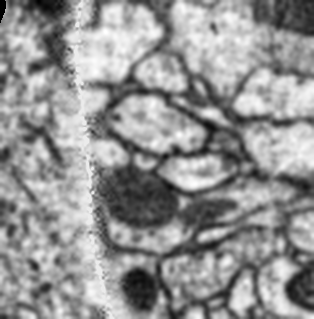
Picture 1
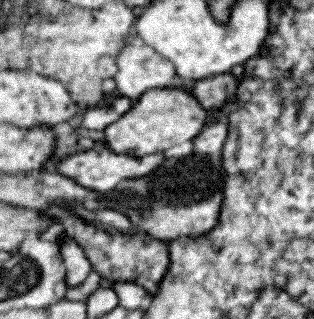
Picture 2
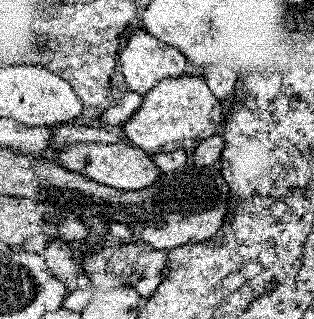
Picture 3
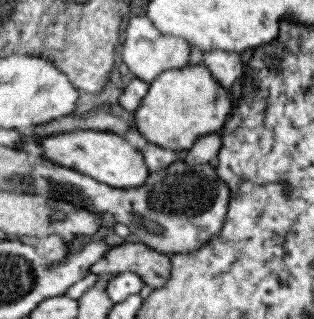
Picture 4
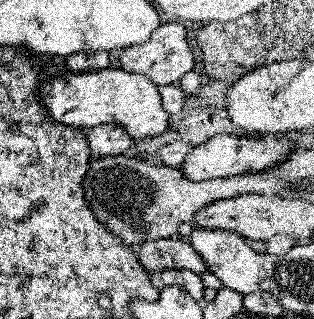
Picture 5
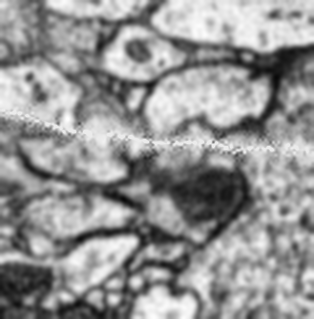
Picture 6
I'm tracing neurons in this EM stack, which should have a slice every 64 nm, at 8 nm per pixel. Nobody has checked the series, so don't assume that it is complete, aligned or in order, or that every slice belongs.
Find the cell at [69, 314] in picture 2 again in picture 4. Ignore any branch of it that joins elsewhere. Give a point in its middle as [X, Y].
[56, 310]

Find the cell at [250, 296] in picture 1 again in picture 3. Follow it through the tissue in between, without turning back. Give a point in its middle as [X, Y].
[58, 259]

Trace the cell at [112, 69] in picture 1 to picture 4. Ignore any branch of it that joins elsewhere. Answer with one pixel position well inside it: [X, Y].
[237, 9]

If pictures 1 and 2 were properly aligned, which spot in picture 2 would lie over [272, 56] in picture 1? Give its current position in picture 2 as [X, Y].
[33, 57]

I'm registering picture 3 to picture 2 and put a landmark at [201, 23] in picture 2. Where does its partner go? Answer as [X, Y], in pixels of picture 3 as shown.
[210, 13]

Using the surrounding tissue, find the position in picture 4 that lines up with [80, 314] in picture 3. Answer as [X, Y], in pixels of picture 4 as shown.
[79, 305]

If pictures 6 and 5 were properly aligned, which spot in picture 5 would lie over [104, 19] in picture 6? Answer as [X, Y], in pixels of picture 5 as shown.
[199, 20]

